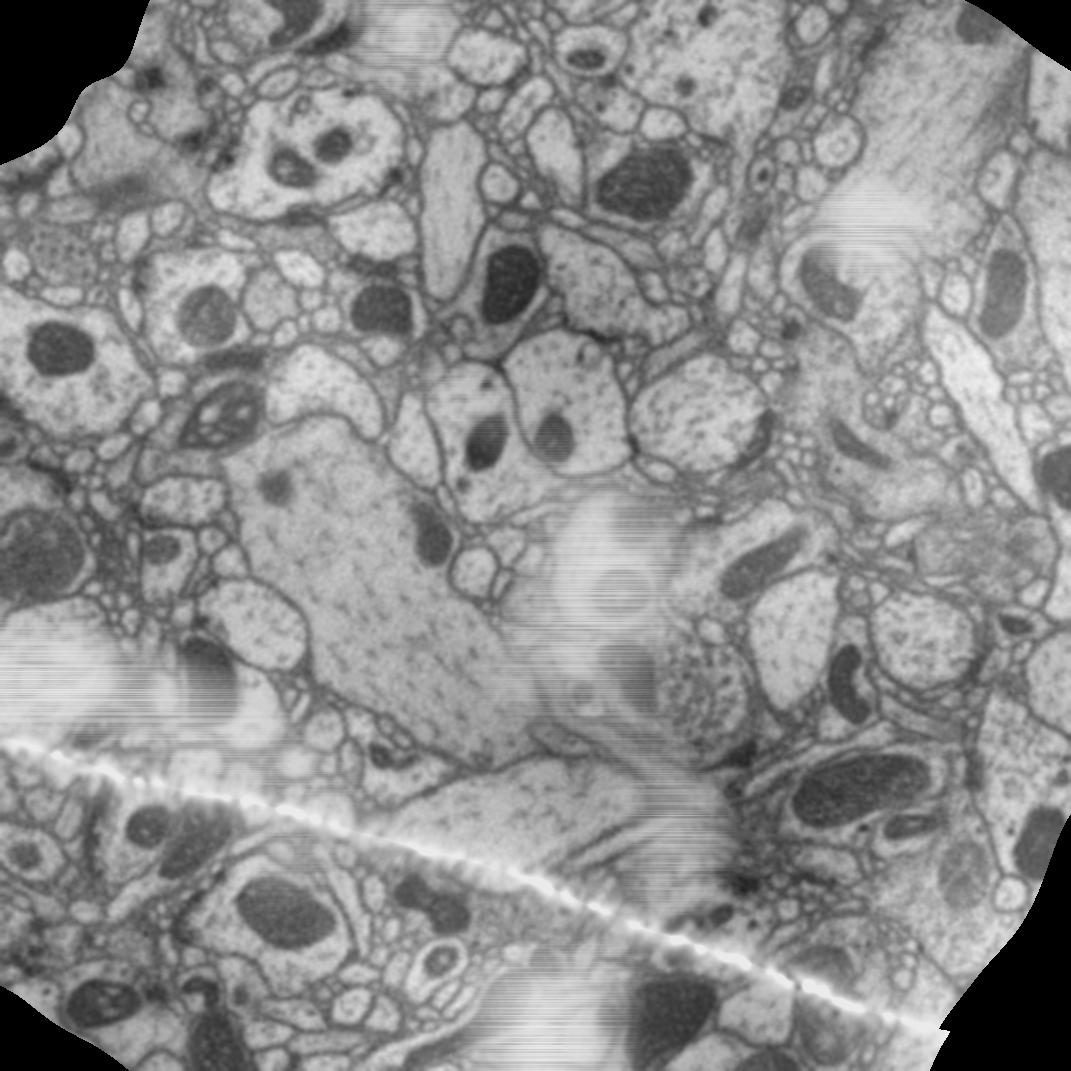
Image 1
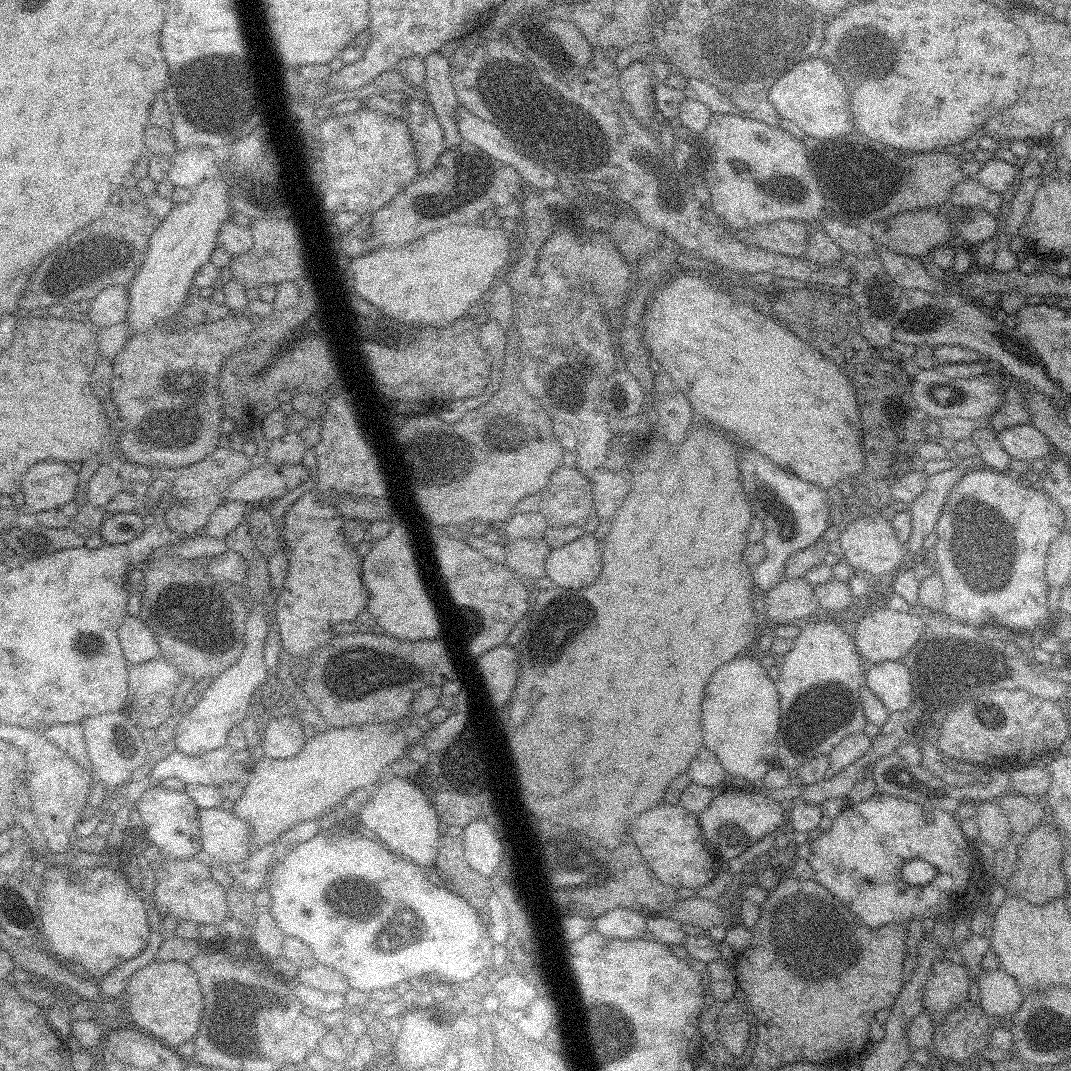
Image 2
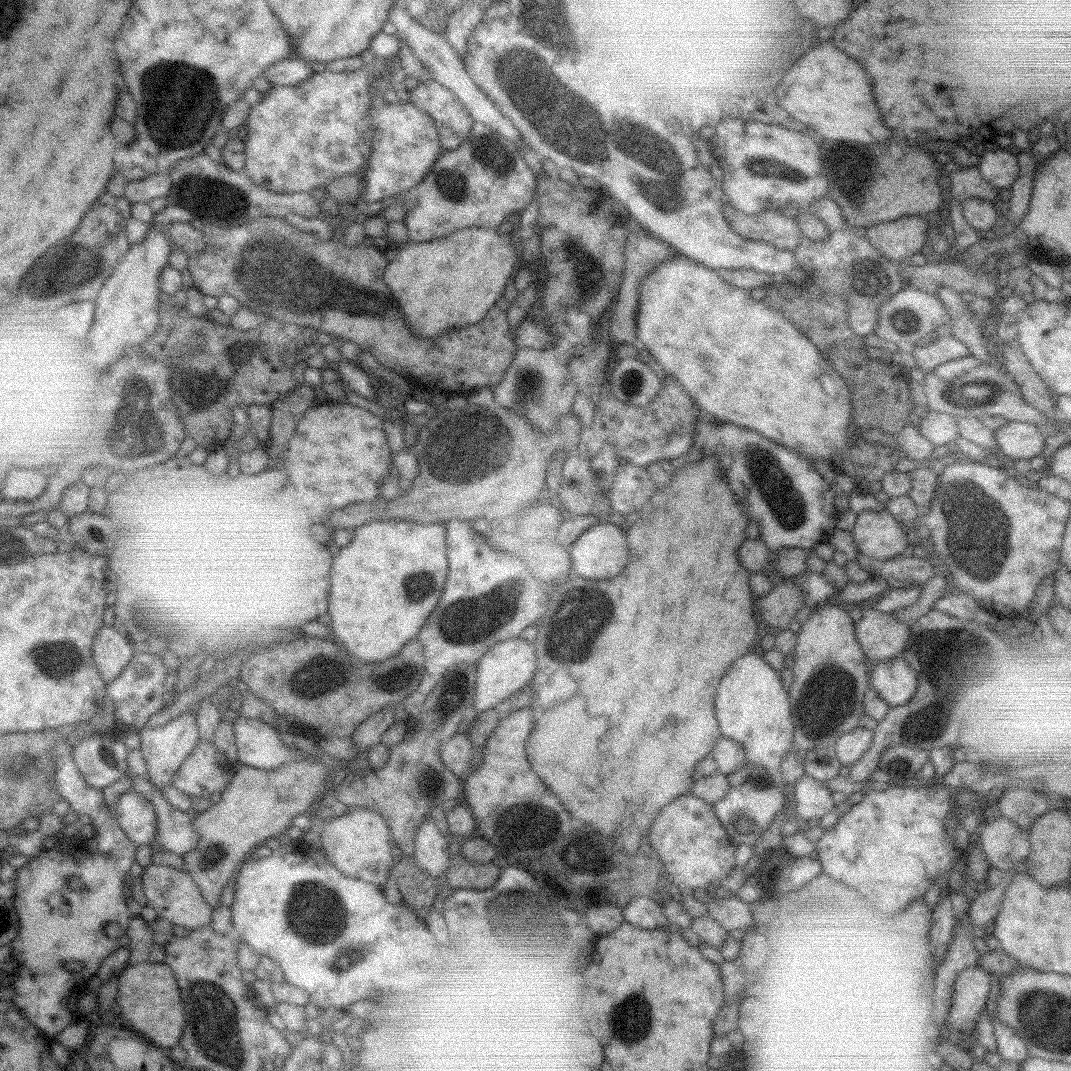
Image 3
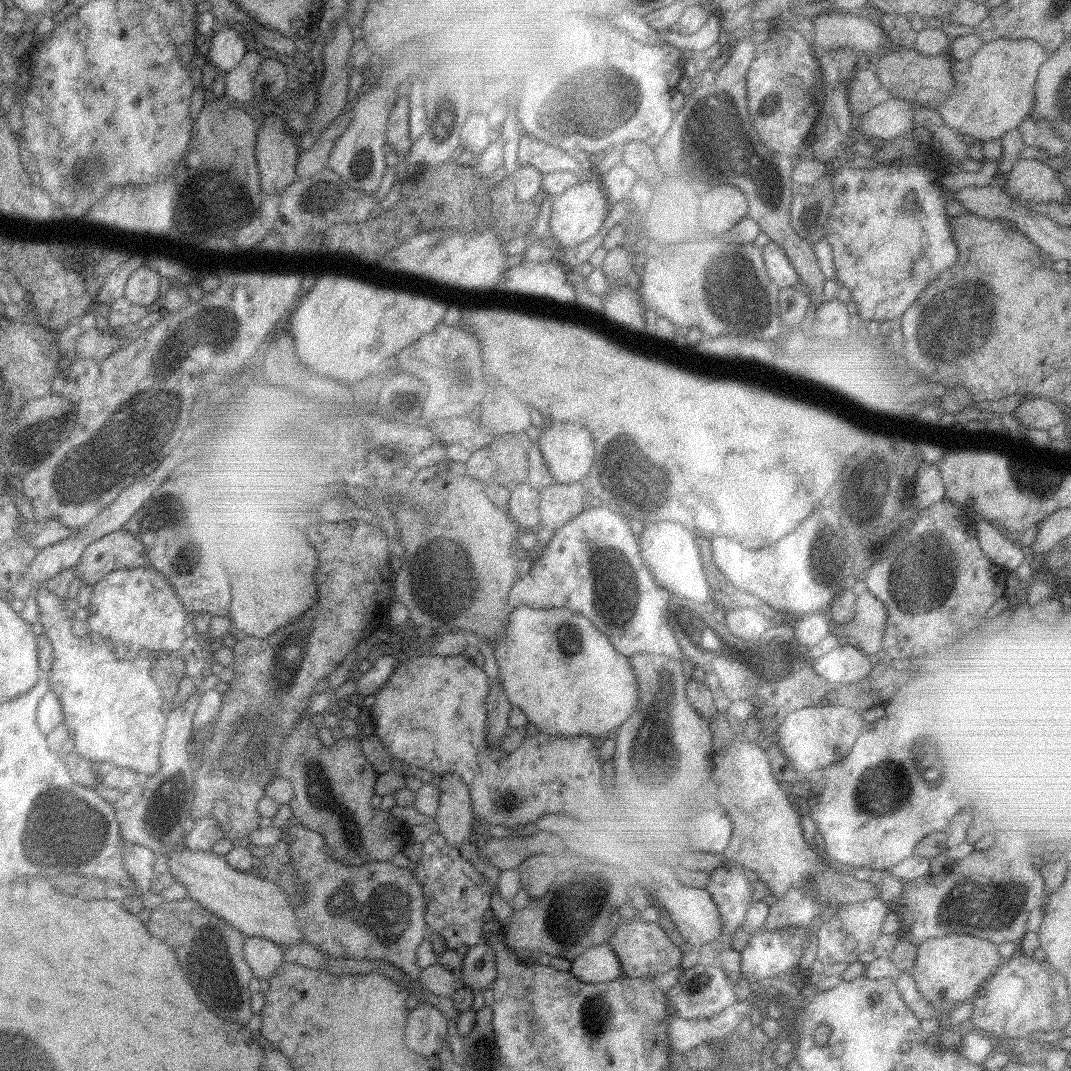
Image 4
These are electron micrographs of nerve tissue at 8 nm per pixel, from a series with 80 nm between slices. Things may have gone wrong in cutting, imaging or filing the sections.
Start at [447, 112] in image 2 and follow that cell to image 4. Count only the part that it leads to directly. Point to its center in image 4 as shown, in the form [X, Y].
[41, 533]

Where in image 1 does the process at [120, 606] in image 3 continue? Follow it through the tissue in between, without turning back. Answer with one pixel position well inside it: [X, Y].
[632, 183]

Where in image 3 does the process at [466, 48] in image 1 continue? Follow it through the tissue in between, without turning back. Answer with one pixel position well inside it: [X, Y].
[137, 816]

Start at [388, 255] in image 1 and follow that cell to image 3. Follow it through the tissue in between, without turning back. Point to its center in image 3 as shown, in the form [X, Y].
[358, 844]

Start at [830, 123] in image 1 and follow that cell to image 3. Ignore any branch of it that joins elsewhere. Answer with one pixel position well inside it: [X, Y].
[23, 484]

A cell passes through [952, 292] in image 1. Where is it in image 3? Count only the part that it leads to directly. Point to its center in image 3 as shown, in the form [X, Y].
[75, 321]

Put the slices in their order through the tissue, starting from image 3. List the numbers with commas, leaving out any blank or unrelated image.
3, 4, 2, 1

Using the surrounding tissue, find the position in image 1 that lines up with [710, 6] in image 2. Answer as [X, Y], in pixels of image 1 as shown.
[869, 977]

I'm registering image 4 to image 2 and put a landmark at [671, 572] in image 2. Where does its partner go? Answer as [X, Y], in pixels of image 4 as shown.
[593, 353]

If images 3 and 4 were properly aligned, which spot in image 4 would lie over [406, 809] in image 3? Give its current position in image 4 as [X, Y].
[793, 688]

